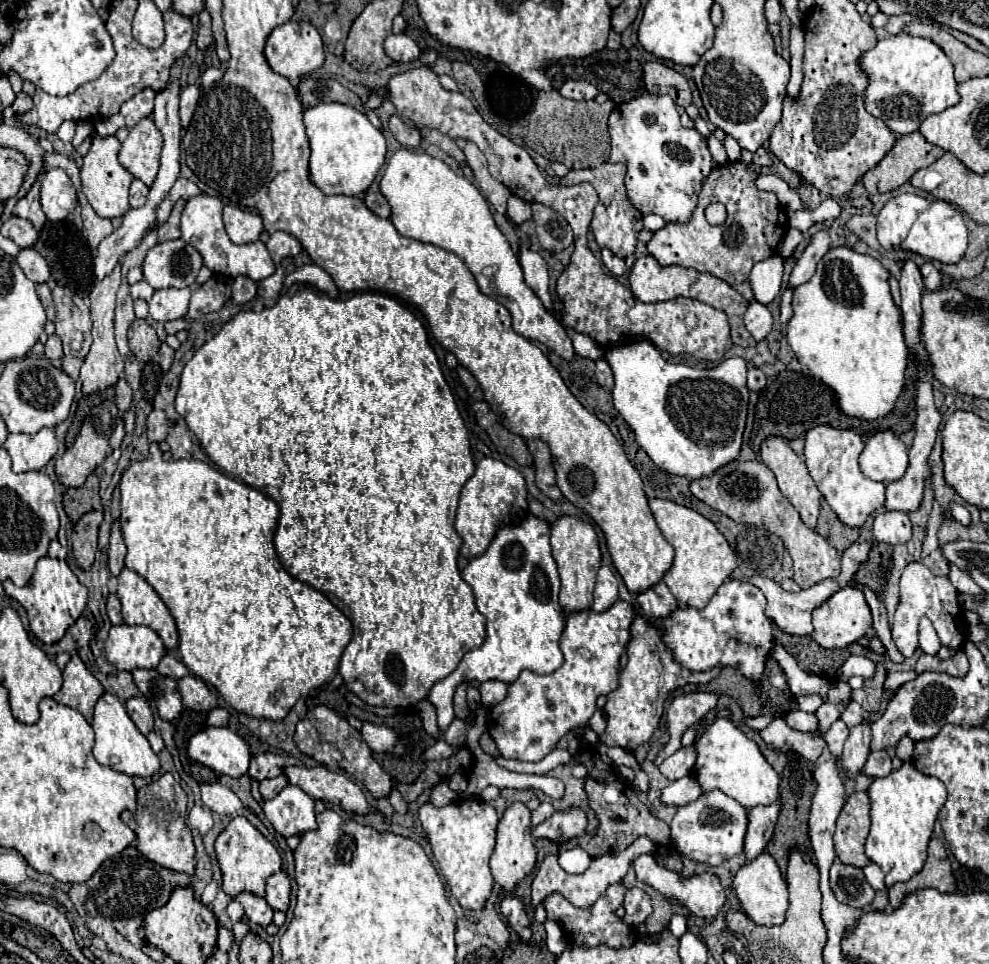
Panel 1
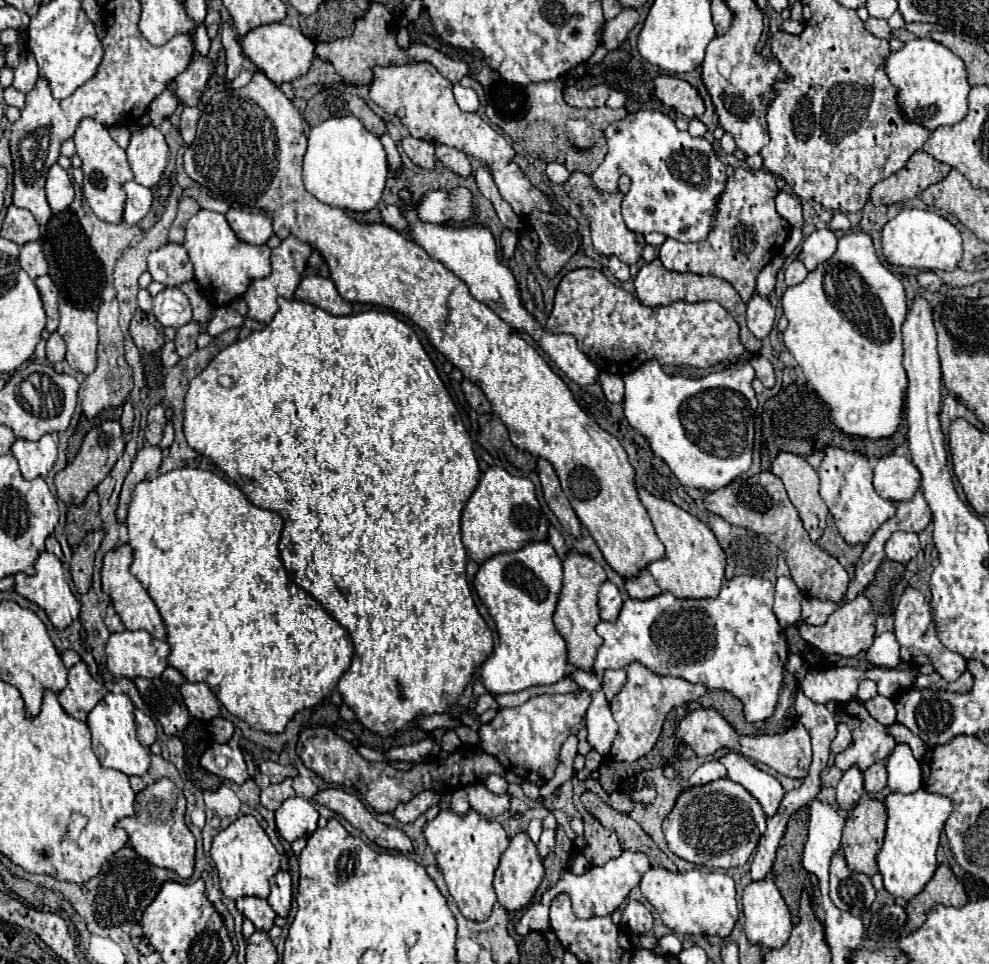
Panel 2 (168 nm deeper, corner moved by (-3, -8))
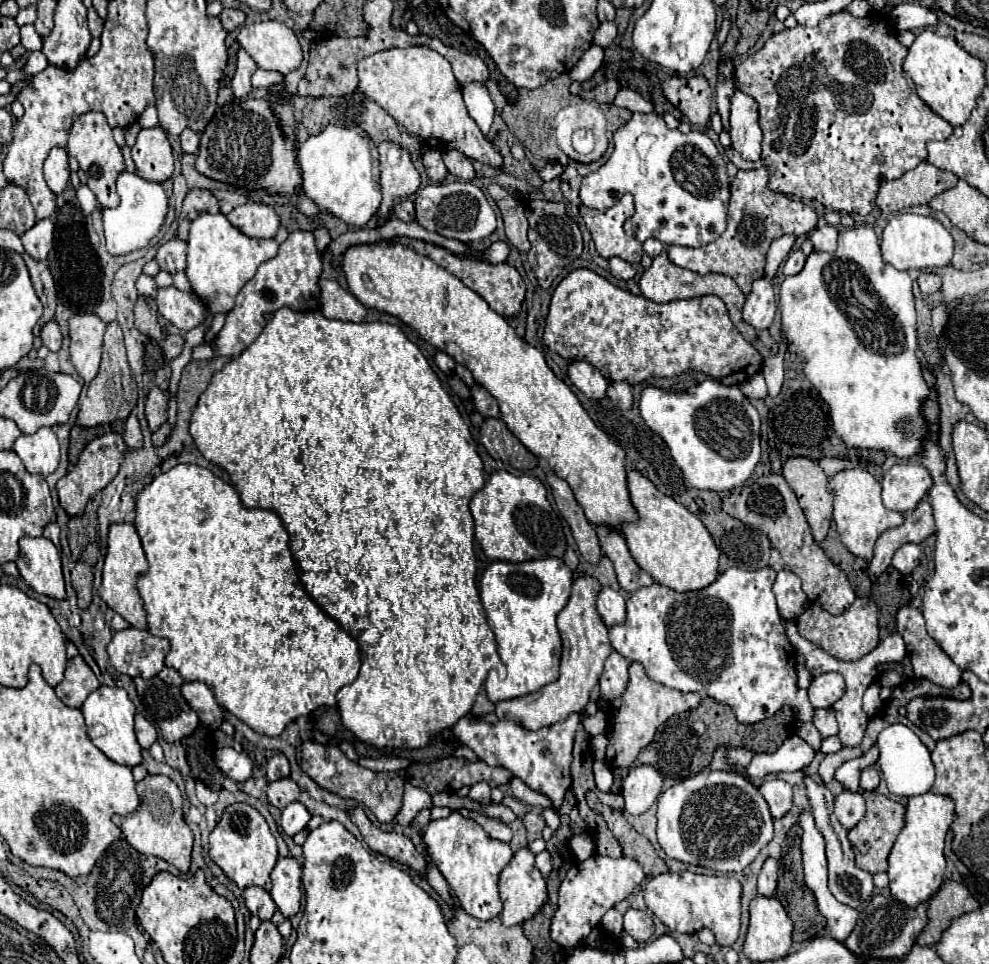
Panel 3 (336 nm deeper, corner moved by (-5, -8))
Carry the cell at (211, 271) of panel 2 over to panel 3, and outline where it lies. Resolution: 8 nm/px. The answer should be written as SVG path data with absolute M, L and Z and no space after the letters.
M204 213L204 215L198 215L198 219L194 219L192 225L190 225L190 239L188 239L188 251L186 251L186 259L188 259L186 275L188 275L190 283L192 283L194 293L200 297L200 301L212 313L228 313L234 307L236 295L240 293L244 283L250 281L256 275L256 269L264 261L270 261L276 253L278 253L278 243L274 239L252 239L252 237L246 237L244 233L240 233L236 227L230 225L226 215L222 215L222 213L216 213L216 215Z

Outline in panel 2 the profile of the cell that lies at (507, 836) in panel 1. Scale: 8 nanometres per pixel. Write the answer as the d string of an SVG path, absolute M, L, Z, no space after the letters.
M518 833L516 837L510 839L510 845L504 851L500 865L496 869L494 889L498 895L498 903L510 913L524 909L532 901L534 893L538 891L542 879L544 879L544 867L542 867L542 859L536 851L536 845L530 841L530 837L526 833Z

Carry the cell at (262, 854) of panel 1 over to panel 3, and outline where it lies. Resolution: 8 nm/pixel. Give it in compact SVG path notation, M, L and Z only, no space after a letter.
M236 803L226 807L222 819L210 833L210 859L226 873L226 877L236 883L240 889L246 887L262 887L270 891L270 873L274 863L278 861L276 839L268 829L264 817L250 807L248 803Z

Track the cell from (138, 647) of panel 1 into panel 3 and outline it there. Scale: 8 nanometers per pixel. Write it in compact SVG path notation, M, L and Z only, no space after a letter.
M128 627L114 633L108 643L108 655L112 665L124 673L142 679L152 679L164 667L164 659L170 651L170 641L160 639L144 629Z

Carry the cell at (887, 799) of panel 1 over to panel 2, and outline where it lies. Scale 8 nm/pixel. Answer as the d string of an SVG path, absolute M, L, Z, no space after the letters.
M920 789L916 793L890 793L884 801L888 809L888 829L884 837L884 847L878 853L876 861L884 877L884 889L900 901L910 901L916 897L926 883L932 879L938 863L936 849L940 843L940 833L946 819L952 813L952 801L944 795L928 793Z

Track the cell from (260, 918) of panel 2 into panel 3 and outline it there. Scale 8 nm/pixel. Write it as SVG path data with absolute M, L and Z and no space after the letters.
M248 887L242 891L244 903L252 915L258 915L260 921L270 921L276 913L276 903L272 901L270 893L260 887Z

